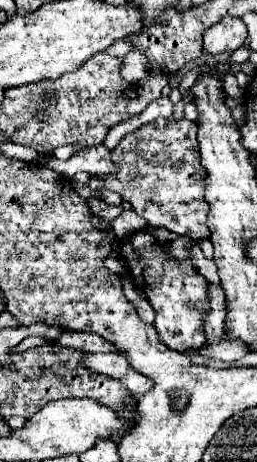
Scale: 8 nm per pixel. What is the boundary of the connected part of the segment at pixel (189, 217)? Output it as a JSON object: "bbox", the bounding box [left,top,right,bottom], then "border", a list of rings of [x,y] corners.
{"bbox":[100,118,208,240],"border":[[[158,118],[140,130],[124,136],[124,140],[114,148],[116,174],[100,176],[108,190],[114,190],[122,196],[122,200],[130,202],[134,212],[148,220],[152,228],[166,228],[174,234],[204,240],[208,238],[208,226],[204,224],[208,214],[208,204],[204,204],[204,168],[200,164],[200,154],[196,152],[196,122],[180,120],[168,122],[166,118]]]}

